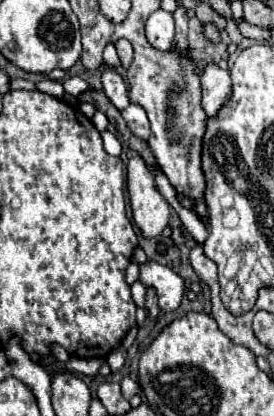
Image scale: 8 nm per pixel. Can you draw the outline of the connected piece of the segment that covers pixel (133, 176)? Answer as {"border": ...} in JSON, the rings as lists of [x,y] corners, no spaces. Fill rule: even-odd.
{"border":[[[133,156],[127,164],[127,190],[133,208],[133,220],[143,236],[160,236],[167,226],[169,204],[157,190],[155,176],[149,172],[141,156]]]}

